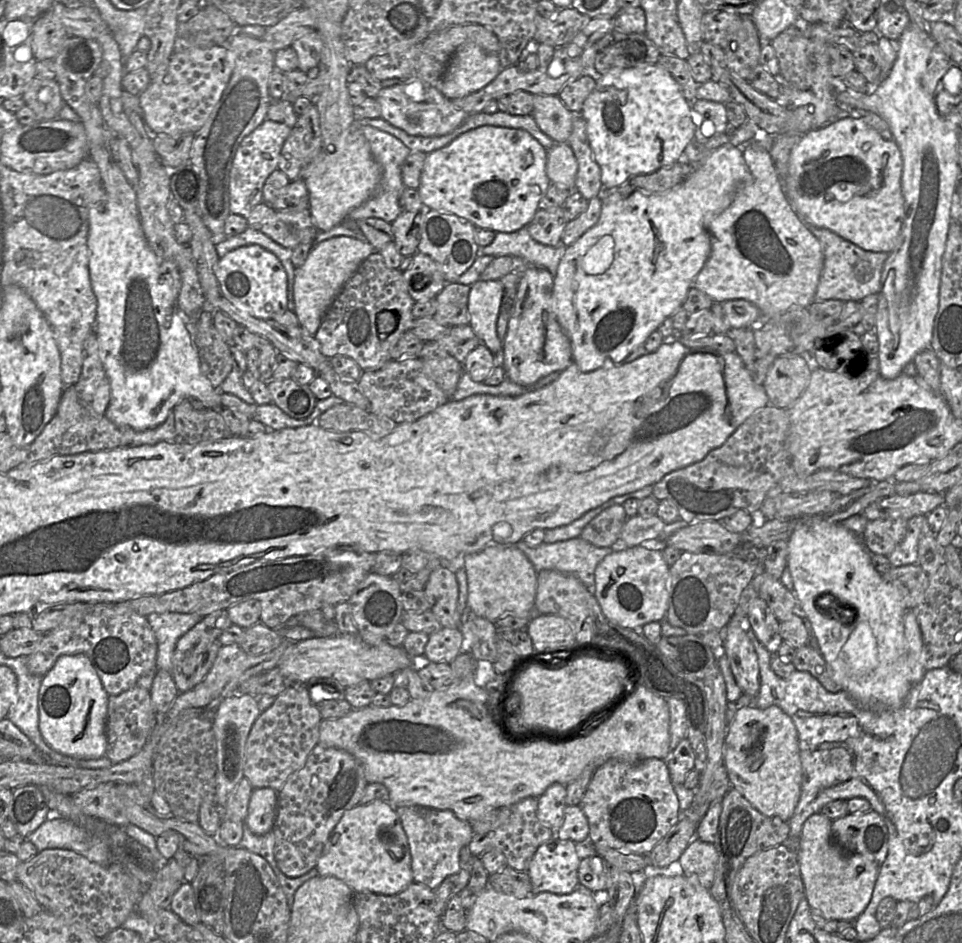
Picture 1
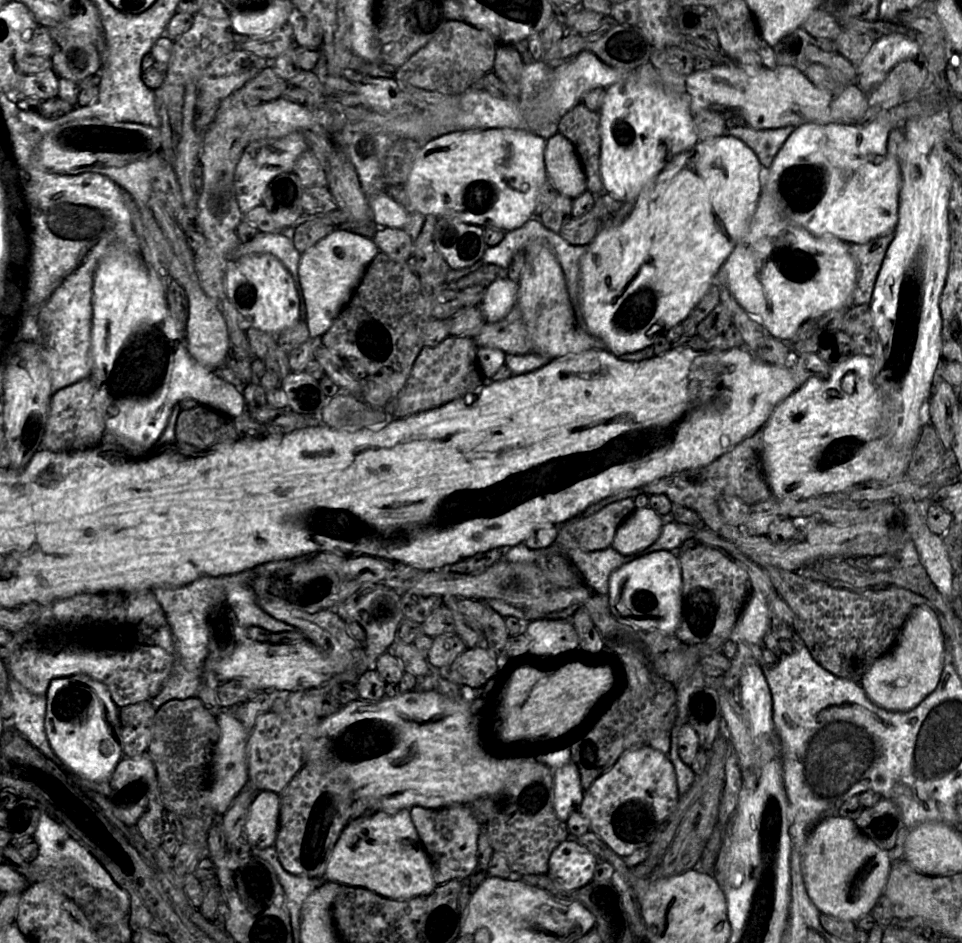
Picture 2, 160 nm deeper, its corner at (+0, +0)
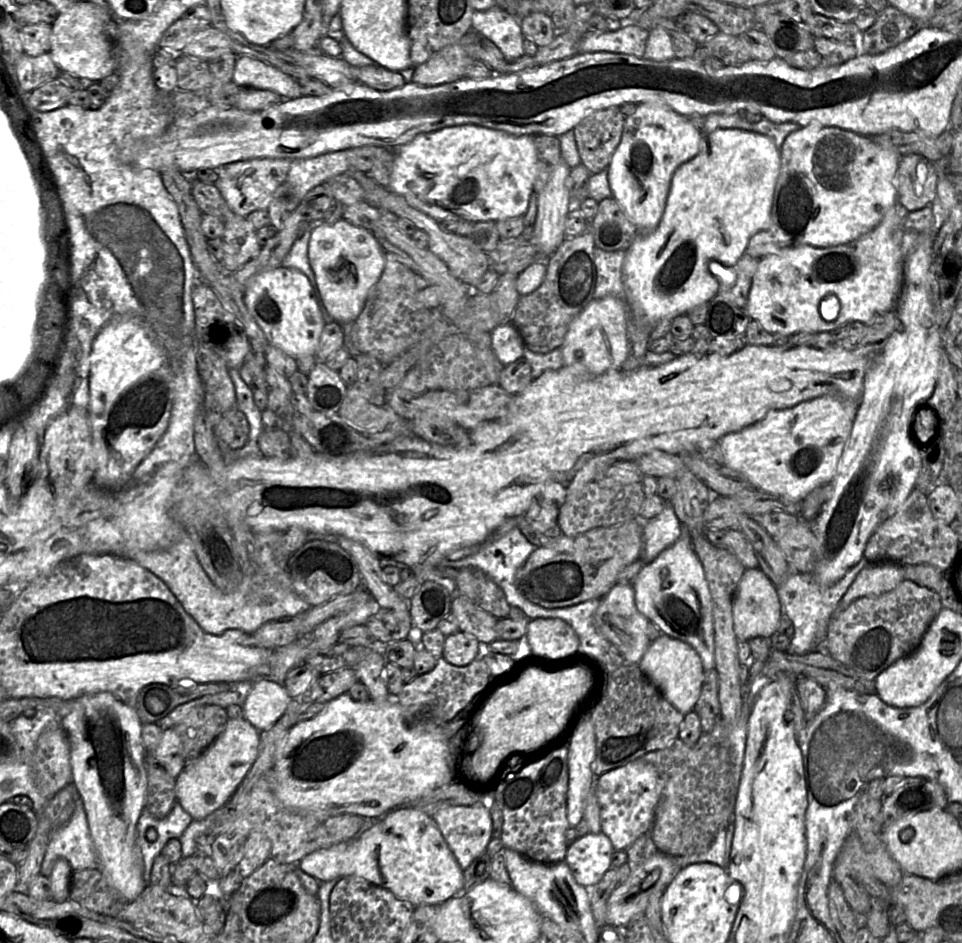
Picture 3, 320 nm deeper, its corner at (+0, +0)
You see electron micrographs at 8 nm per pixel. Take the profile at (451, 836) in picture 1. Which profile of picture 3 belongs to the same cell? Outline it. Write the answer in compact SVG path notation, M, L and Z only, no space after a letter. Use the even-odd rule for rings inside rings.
M483 803L445 807L432 817L463 870L486 851L492 839L491 814Z

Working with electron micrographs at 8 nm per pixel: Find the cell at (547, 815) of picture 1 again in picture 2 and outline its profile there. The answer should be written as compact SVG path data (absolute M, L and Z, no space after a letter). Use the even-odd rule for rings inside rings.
M573 762L554 770L553 787L556 816L566 822L574 811L579 810L584 794L578 768Z

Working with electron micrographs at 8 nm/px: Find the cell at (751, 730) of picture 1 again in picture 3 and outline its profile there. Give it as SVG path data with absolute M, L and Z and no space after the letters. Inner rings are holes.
M682 535L673 545L645 564L631 584L635 593L635 604L639 612L654 623L662 634L679 639L692 646L701 659L704 671L714 669L716 663L714 656L713 603L703 566L692 548L690 538Z

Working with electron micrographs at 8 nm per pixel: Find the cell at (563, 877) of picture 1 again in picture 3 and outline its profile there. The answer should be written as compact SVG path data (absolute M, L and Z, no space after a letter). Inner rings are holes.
M589 832L568 845L564 860L577 883L590 888L611 868L614 851L606 834Z

